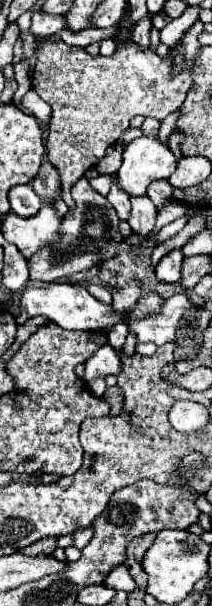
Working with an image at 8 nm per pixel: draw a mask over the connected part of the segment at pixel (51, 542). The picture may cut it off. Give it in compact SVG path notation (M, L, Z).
M46 537L26 547L26 555L52 555L56 549L58 537Z

